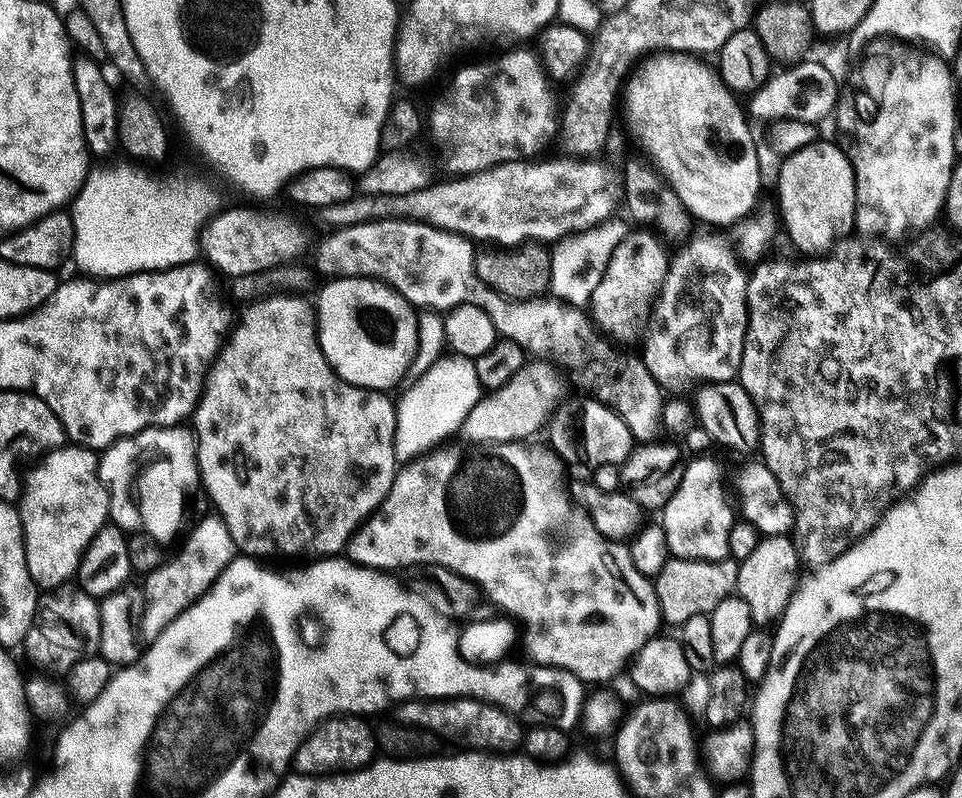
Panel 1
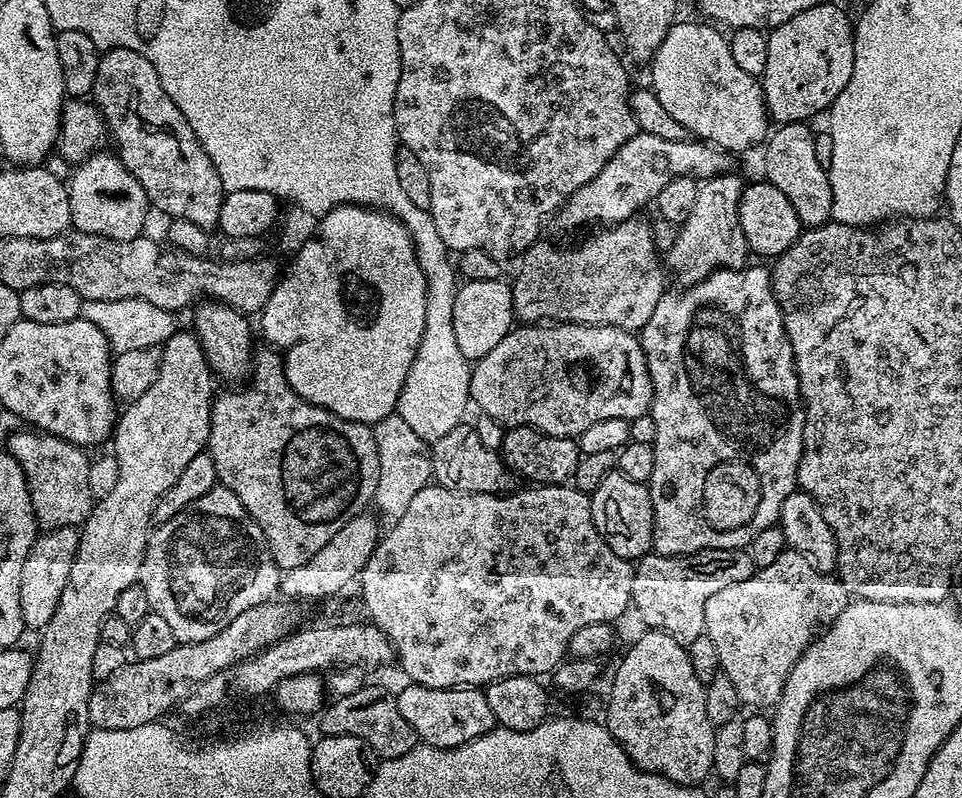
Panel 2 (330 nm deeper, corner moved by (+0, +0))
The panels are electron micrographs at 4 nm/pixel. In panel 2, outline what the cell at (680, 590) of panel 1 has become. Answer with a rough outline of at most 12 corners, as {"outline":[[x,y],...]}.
{"outline":[[743,548],[635,561],[645,629],[687,645],[706,602],[757,569]]}

